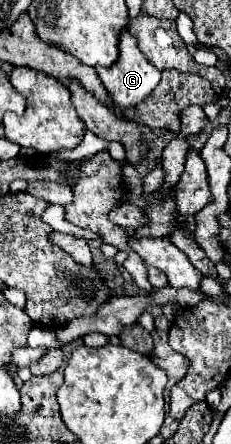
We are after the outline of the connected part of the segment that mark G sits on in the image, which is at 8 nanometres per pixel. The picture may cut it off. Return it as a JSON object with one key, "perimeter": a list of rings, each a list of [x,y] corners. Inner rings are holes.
{"perimeter":[[[125,30],[121,34],[121,50],[119,50],[117,62],[111,68],[101,68],[99,66],[97,74],[99,74],[103,86],[105,86],[105,90],[109,94],[109,102],[115,108],[119,108],[119,110],[133,108],[139,102],[143,102],[153,92],[153,88],[159,84],[159,80],[161,80],[161,72],[143,56],[143,52],[137,48],[137,42],[129,34],[129,30]]]}

